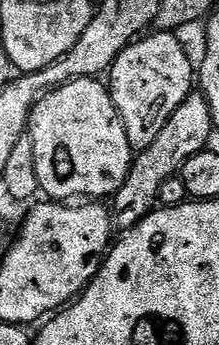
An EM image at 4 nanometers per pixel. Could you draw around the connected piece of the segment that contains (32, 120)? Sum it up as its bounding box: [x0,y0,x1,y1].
[26,77,133,203]

